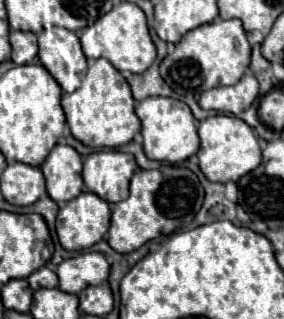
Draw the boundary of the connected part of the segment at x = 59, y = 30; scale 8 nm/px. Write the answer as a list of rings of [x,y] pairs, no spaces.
[[[51,27],[39,35],[39,59],[67,93],[75,91],[87,73],[79,37],[65,27]]]

